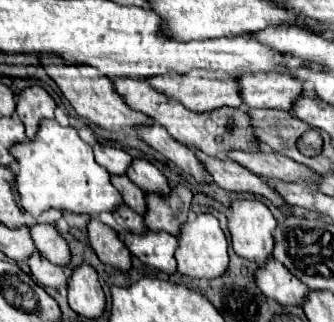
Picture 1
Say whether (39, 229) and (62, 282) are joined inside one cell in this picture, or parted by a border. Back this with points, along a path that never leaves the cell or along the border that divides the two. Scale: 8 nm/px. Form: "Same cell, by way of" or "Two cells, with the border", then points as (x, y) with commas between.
Two cells, with the border (37, 251), (44, 258), (46, 258), (46, 260), (52, 262), (52, 264), (63, 267)

